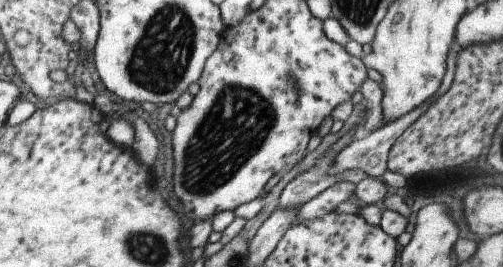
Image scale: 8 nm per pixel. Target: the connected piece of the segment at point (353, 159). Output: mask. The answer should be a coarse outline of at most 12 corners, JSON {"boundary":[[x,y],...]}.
{"boundary":[[428,107],[405,116],[355,139],[334,155],[332,176],[360,169],[382,179],[394,141]]}

